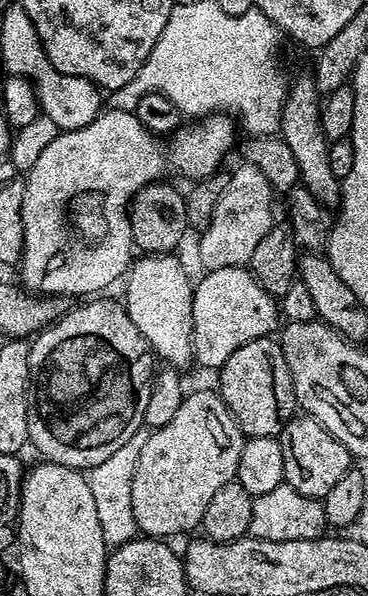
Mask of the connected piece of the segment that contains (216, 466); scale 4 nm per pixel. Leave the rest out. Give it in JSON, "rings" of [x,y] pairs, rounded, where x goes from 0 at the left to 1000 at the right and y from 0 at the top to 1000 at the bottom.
{"rings":[[[519,656],[497,668],[478,700],[446,716],[418,720],[383,752],[375,785],[361,799],[361,862],[370,888],[413,903],[454,906],[481,896],[530,888],[549,878],[568,841],[601,815],[641,800],[663,742],[660,725],[641,703],[595,664],[592,656]]]}

